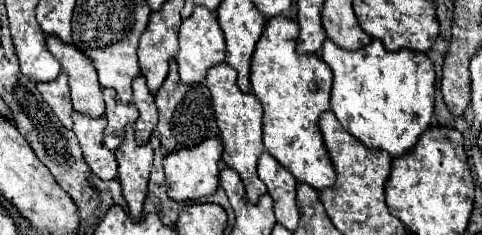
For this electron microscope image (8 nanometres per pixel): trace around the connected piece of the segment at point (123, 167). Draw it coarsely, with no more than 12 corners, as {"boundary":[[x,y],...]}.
{"boundary":[[128,125],[114,155],[130,215],[140,219],[152,169],[152,147],[136,145]]}

